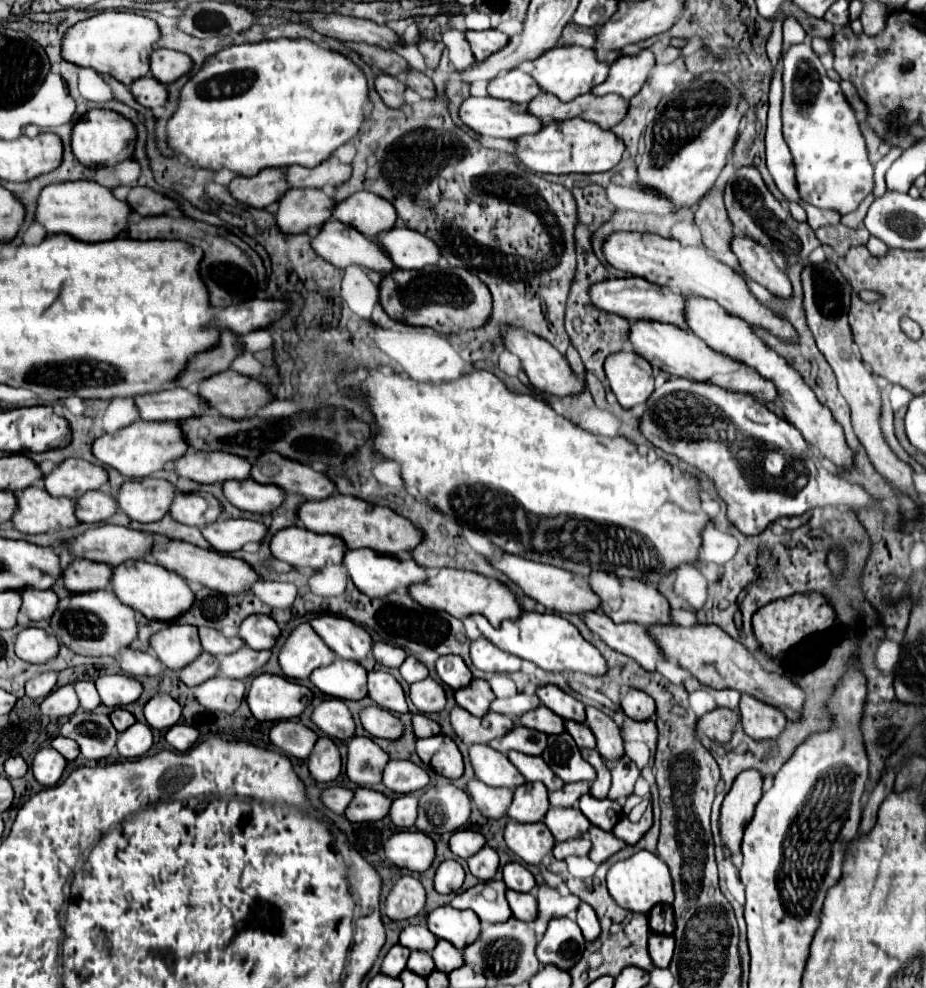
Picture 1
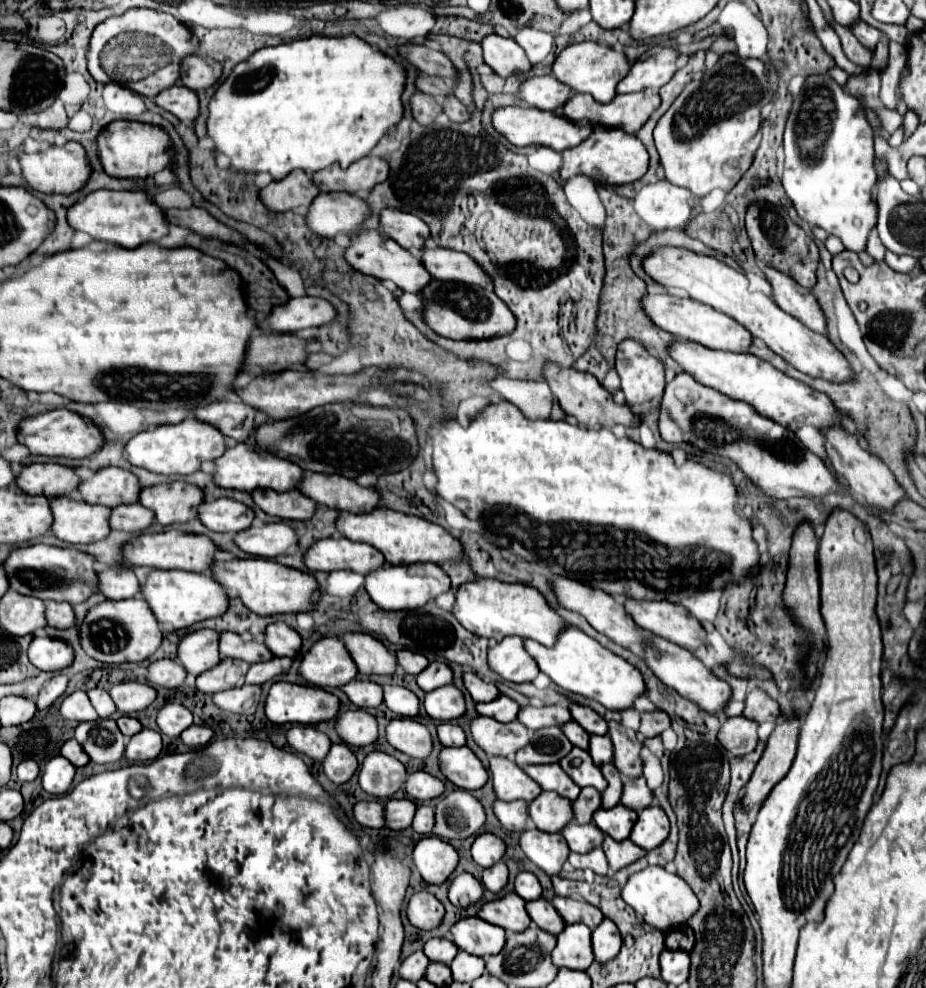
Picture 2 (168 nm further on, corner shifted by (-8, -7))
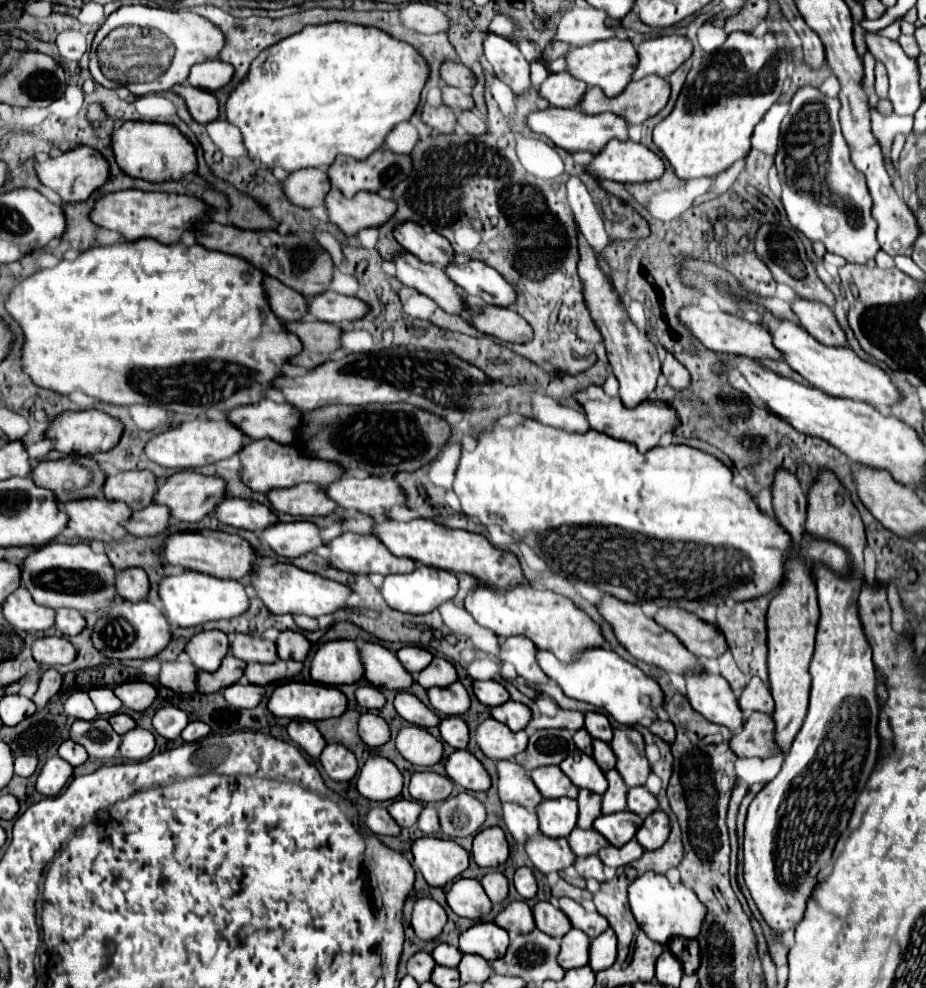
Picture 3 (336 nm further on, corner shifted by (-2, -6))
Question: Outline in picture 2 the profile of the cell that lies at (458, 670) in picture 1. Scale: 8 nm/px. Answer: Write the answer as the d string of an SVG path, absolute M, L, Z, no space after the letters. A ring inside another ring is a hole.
M469 671L463 675L463 681L465 681L465 687L471 693L471 697L473 697L475 703L493 701L495 697L499 697L499 689L493 683L485 683L483 679L479 679L477 675L473 675Z

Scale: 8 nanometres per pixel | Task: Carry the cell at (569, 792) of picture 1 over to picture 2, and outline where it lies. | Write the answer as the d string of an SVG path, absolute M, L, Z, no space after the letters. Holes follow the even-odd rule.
M583 787L579 797L573 801L573 811L575 811L575 821L585 825L591 823L593 811L601 807L601 793L595 787Z

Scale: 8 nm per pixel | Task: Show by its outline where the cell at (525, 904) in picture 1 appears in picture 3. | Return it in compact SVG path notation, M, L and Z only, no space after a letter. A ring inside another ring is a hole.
M537 902L533 906L533 916L535 916L537 928L555 938L565 936L571 930L571 922L567 922L567 916L551 902Z

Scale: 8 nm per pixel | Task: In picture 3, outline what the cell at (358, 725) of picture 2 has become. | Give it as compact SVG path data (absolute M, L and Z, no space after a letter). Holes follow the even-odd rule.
M365 712L359 716L359 736L367 746L381 746L389 740L391 732L383 718L379 718L377 714Z

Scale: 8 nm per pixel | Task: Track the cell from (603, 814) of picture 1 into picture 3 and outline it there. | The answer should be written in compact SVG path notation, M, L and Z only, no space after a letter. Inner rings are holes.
M623 810L623 812L599 816L593 828L601 832L613 846L623 846L635 836L635 830L641 826L641 822L643 820L637 814Z

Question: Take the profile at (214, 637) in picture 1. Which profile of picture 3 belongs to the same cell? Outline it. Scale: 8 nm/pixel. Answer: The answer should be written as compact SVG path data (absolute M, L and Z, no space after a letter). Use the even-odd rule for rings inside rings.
M235 634L229 644L229 652L243 662L275 662L279 660L275 644L259 636Z

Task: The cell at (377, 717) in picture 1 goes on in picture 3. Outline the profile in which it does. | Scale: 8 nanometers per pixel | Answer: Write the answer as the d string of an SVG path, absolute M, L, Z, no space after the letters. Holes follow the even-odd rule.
M415 724L399 728L395 746L405 760L419 766L433 766L435 762L441 760L441 754L443 754L441 742L433 738L425 728Z

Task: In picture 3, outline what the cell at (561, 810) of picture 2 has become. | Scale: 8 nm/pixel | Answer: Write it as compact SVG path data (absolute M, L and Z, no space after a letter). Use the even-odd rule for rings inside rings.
M571 798L543 800L537 806L539 830L551 838L569 836L577 822L577 802Z

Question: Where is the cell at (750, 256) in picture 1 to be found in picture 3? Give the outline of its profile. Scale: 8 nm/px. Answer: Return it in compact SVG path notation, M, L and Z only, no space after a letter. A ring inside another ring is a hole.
M795 298L791 302L791 310L797 316L799 324L821 344L845 346L845 334L839 328L829 306L805 298Z

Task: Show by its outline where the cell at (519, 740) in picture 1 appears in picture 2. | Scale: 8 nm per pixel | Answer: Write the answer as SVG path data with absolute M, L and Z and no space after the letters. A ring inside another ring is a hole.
M547 727L535 731L531 735L531 743L517 751L515 761L523 765L543 765L543 763L557 763L561 757L569 755L573 743L565 737L559 727Z

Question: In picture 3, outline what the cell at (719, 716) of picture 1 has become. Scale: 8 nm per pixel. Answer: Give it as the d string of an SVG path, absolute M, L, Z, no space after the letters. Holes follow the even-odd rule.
M751 714L747 722L743 722L741 730L733 734L731 738L731 750L735 756L759 756L769 758L773 754L779 754L775 746L771 746L771 734L773 734L773 722L767 714Z

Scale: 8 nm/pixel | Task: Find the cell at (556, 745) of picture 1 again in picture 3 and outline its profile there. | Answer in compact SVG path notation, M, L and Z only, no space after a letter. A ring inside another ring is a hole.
M581 750L569 754L559 766L577 788L587 788L597 794L603 794L607 790L607 780L603 770L599 770L599 766L595 766L595 760L583 754Z

